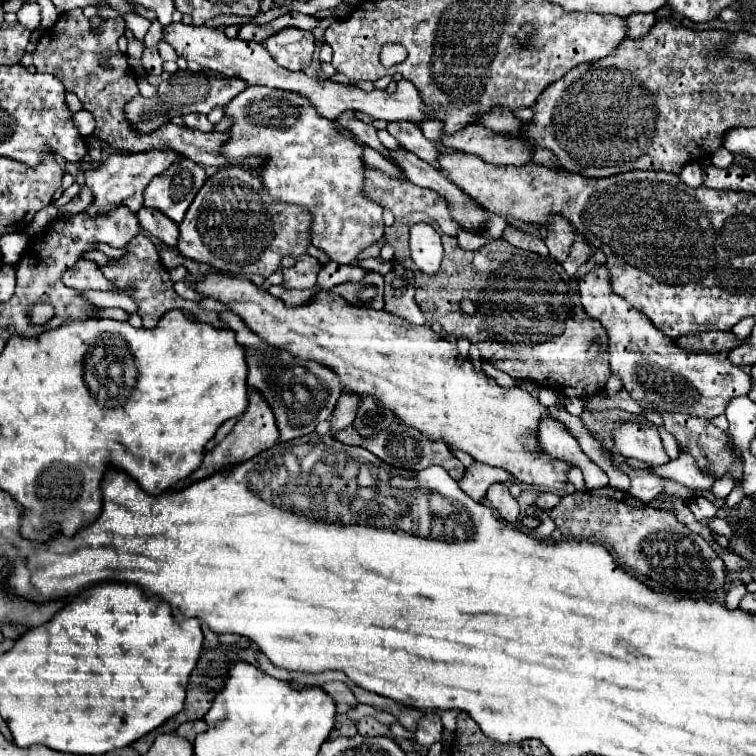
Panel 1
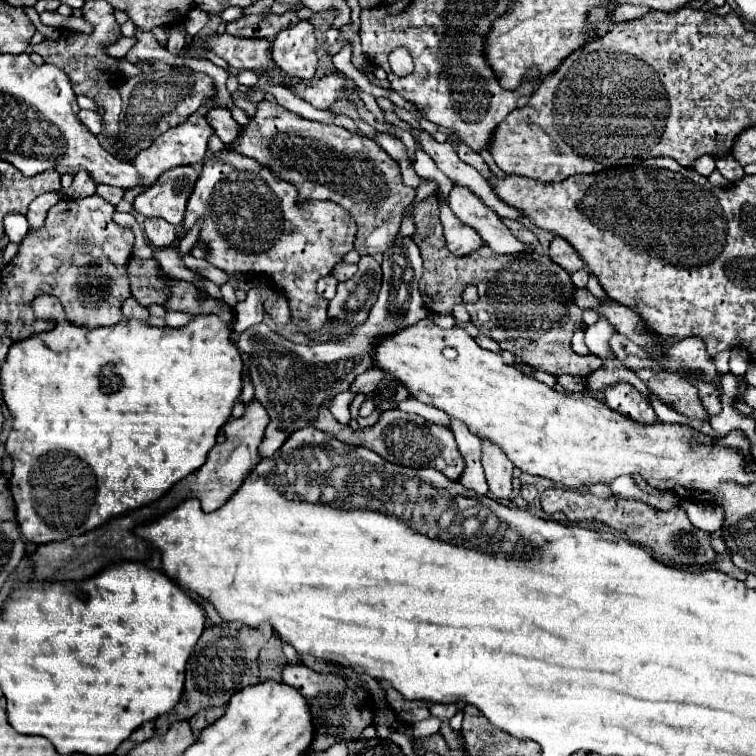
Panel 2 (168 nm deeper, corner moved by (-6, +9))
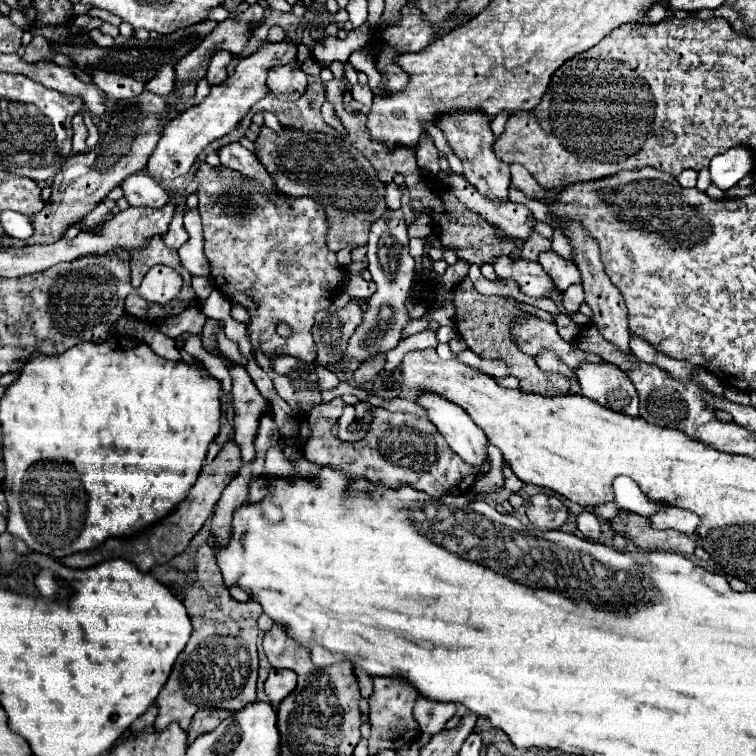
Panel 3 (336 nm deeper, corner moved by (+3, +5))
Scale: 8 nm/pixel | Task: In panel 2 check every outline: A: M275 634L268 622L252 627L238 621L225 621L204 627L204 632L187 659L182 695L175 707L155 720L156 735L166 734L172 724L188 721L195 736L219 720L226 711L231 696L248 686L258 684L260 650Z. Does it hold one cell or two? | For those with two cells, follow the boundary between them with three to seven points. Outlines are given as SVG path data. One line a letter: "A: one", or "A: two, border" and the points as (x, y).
A: two, border (224, 708), (222, 706), (214, 706), (200, 709), (188, 721)

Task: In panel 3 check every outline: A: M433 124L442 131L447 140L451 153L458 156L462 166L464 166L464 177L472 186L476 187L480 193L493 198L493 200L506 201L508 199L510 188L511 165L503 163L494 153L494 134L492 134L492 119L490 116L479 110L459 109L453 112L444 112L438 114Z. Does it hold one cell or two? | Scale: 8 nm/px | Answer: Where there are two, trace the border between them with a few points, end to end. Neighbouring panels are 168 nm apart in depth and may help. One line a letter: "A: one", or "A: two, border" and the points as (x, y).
A: one

